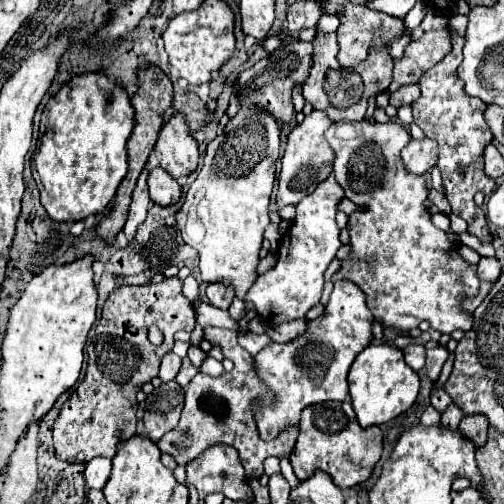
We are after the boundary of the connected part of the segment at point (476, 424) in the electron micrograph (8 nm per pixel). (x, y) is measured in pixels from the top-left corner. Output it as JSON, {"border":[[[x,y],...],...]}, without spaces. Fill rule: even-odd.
{"border":[[[465,415],[459,423],[459,431],[469,437],[477,447],[487,441],[487,427],[489,421],[483,415]]]}

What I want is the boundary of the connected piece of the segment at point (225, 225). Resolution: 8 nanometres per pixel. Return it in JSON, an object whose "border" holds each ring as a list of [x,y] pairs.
{"border":[[[243,105],[235,117],[229,119],[225,129],[209,143],[207,155],[203,159],[203,167],[197,179],[191,183],[185,203],[177,213],[177,227],[183,235],[183,241],[199,251],[201,261],[201,279],[205,283],[227,283],[235,287],[235,295],[239,299],[245,297],[247,289],[255,283],[257,273],[255,267],[259,263],[259,251],[263,241],[263,231],[269,225],[269,197],[275,181],[275,163],[279,159],[279,135],[281,127],[257,105]]]}

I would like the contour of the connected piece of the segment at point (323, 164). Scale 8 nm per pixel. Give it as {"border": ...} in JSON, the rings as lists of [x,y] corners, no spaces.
{"border":[[[313,109],[301,123],[297,123],[289,137],[287,137],[287,147],[281,159],[281,173],[279,173],[279,191],[277,191],[277,207],[285,207],[285,205],[295,205],[297,201],[301,201],[307,193],[311,193],[319,183],[323,183],[331,169],[333,169],[333,159],[335,159],[335,151],[327,145],[323,133],[329,129],[333,121],[327,117],[327,113]]]}

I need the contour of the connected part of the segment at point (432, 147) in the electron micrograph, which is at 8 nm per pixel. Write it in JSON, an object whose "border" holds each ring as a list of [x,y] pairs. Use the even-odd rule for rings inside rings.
{"border":[[[429,137],[411,139],[411,143],[401,151],[401,159],[407,171],[415,175],[423,175],[425,171],[429,171],[437,163],[437,157],[439,157],[439,149],[435,141]]]}

